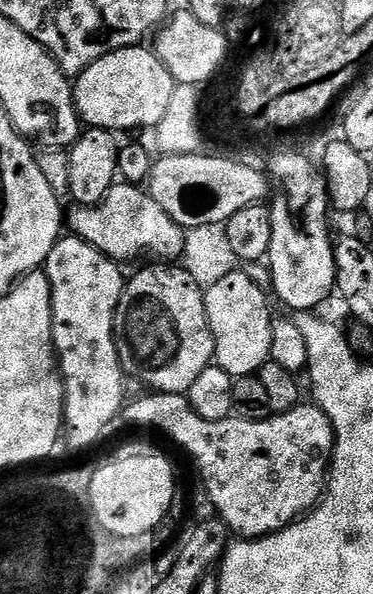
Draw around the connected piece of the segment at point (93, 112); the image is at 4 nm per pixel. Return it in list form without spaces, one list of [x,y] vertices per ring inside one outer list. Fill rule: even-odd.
[[[152,48],[120,49],[103,55],[72,82],[77,115],[90,129],[149,129],[156,127],[170,106],[173,76]]]

